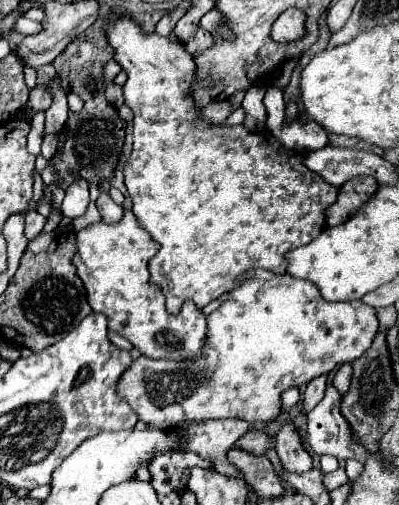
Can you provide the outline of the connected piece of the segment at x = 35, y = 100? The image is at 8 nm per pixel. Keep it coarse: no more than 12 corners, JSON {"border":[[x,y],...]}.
{"border":[[32,89],[26,109],[46,111],[52,103],[48,89]]}

